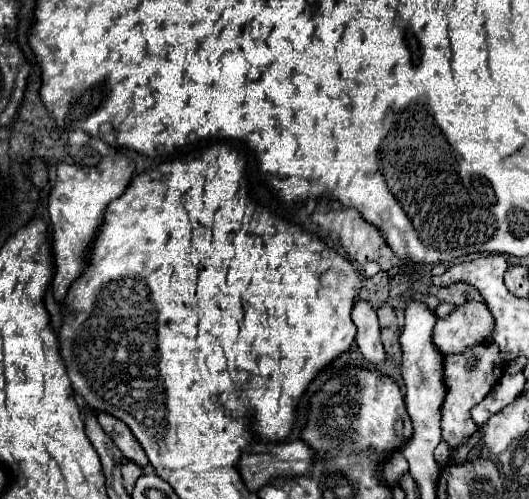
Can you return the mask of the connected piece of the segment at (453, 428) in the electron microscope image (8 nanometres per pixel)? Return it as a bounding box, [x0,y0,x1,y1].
[441,343,503,447]

